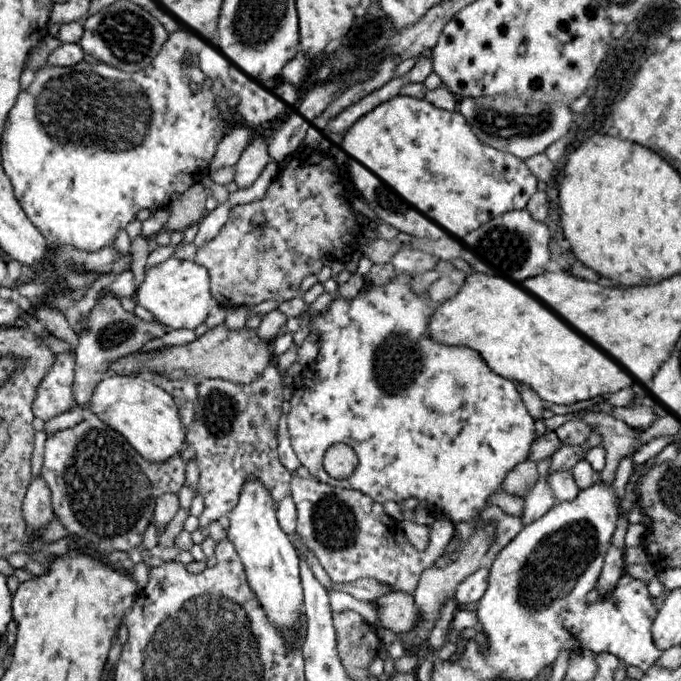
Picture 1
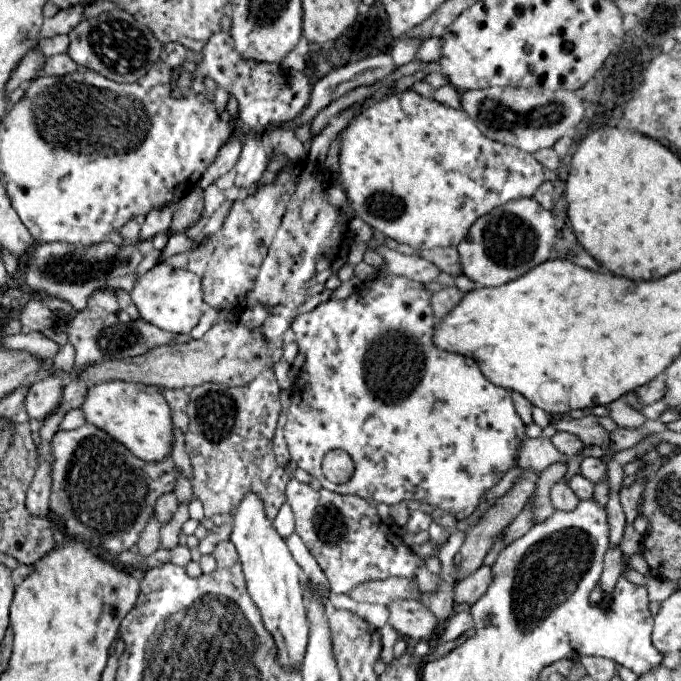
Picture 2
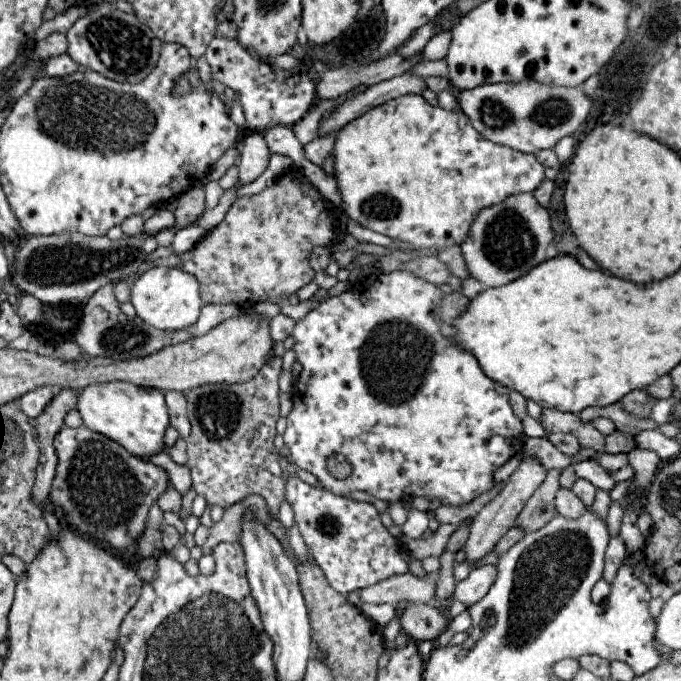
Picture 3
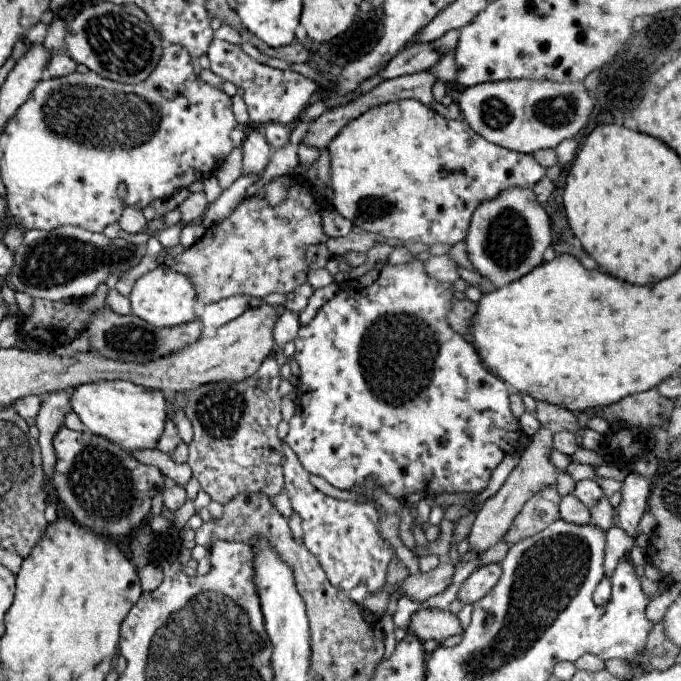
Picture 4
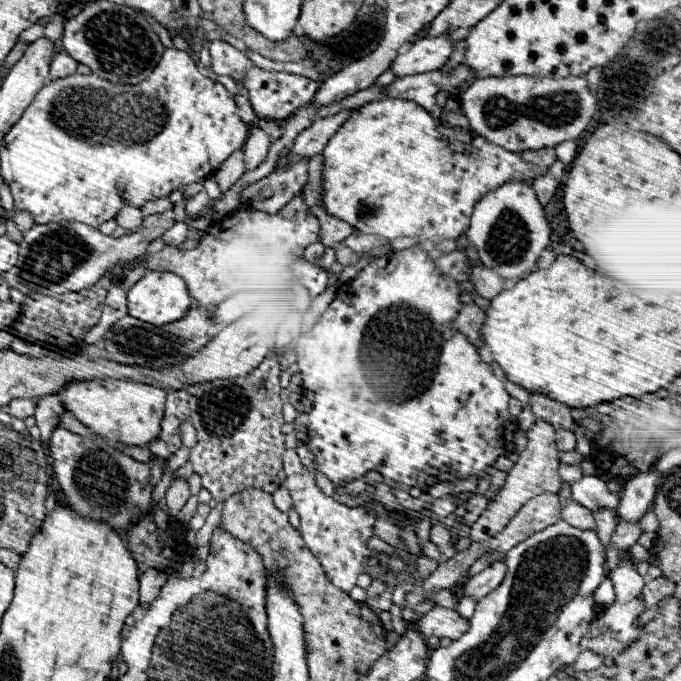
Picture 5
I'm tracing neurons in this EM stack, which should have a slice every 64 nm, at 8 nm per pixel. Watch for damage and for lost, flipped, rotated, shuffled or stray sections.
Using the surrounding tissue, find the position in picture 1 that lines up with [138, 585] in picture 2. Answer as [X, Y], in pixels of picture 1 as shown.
[140, 582]

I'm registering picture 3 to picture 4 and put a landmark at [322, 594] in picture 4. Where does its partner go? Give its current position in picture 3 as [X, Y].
[322, 594]

